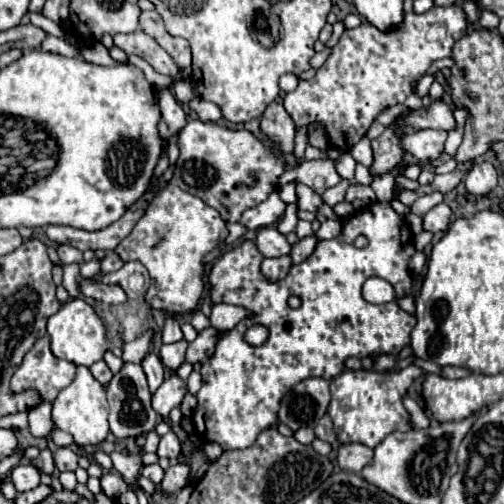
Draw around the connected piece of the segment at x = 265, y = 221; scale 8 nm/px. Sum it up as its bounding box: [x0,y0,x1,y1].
[240,191,286,229]

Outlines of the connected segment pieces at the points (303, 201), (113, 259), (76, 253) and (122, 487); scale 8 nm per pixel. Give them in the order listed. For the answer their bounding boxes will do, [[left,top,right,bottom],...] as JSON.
[[296,183,322,211],[102,251,124,273],[58,245,84,265],[102,471,128,497]]

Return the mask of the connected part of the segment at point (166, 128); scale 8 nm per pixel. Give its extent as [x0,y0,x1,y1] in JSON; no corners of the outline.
[160,89,186,139]

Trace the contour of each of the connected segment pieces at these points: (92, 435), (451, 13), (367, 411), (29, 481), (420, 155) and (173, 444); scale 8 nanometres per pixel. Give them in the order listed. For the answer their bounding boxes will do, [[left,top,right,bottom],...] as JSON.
[[52,367,108,447],[284,3,468,149],[328,365,422,449],[12,465,40,493],[398,129,446,161],[156,431,180,459]]

